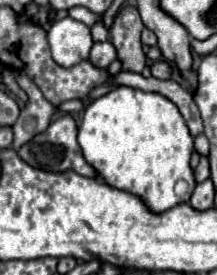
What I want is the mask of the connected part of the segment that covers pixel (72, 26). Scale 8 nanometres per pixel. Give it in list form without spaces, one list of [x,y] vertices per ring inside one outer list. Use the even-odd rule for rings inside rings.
[[[66,16],[64,20],[50,26],[48,44],[54,62],[64,68],[70,68],[88,58],[94,42],[90,38],[90,28],[86,24]]]

